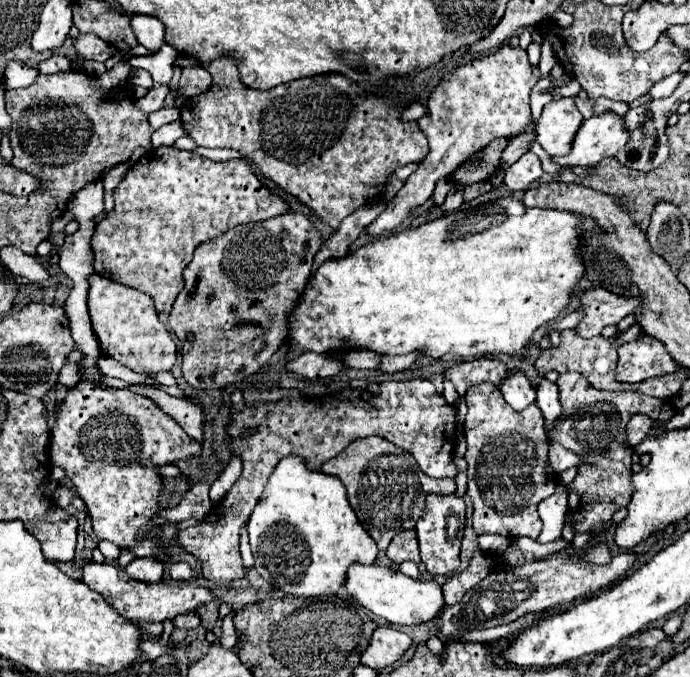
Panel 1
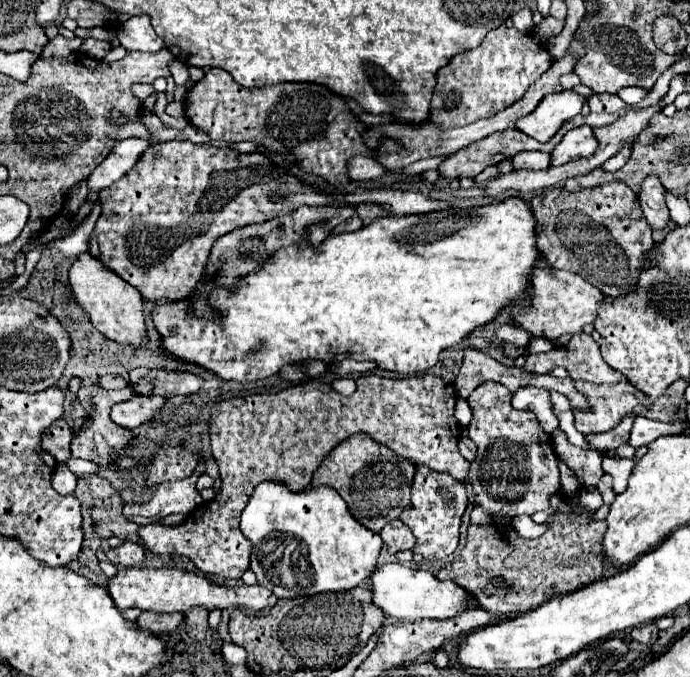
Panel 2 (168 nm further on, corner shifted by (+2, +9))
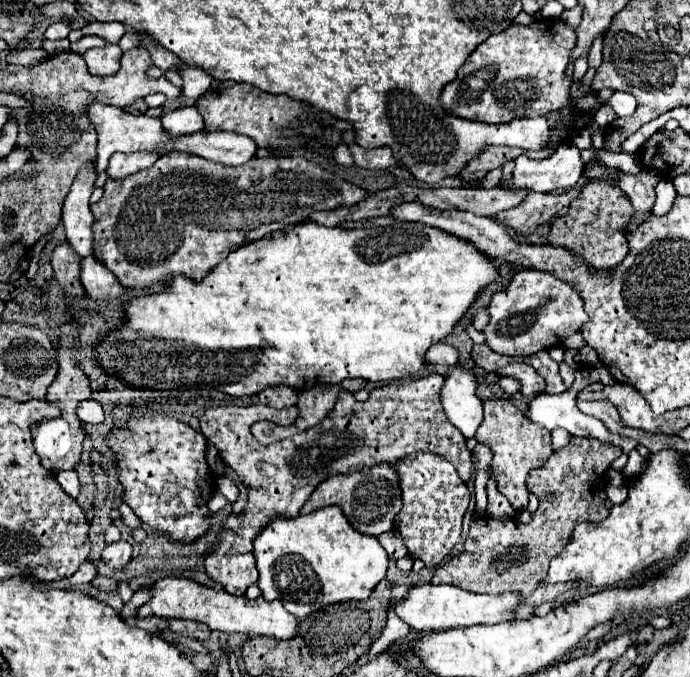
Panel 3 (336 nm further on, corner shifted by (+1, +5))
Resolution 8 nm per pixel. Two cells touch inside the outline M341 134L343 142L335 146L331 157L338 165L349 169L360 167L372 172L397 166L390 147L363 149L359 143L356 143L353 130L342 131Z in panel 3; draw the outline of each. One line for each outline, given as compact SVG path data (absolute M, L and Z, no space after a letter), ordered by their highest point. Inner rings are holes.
M353 130L342 131L341 134L343 143L347 145L352 157L354 157L356 167L374 172L376 170L388 170L390 167L397 166L397 161L390 147L363 149L359 143L356 143Z
M341 142L340 144L337 144L335 146L335 149L333 150L332 159L335 160L335 162L338 165L341 165L344 168L354 168L356 165L354 165L354 157L352 157L347 145L345 143Z

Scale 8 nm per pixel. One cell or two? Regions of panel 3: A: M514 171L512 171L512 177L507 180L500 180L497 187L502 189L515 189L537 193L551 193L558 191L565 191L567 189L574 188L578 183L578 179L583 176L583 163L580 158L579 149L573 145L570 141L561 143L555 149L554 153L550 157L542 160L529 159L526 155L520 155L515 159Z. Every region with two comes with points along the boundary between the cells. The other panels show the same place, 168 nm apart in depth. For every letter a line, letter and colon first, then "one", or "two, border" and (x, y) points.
A: one

